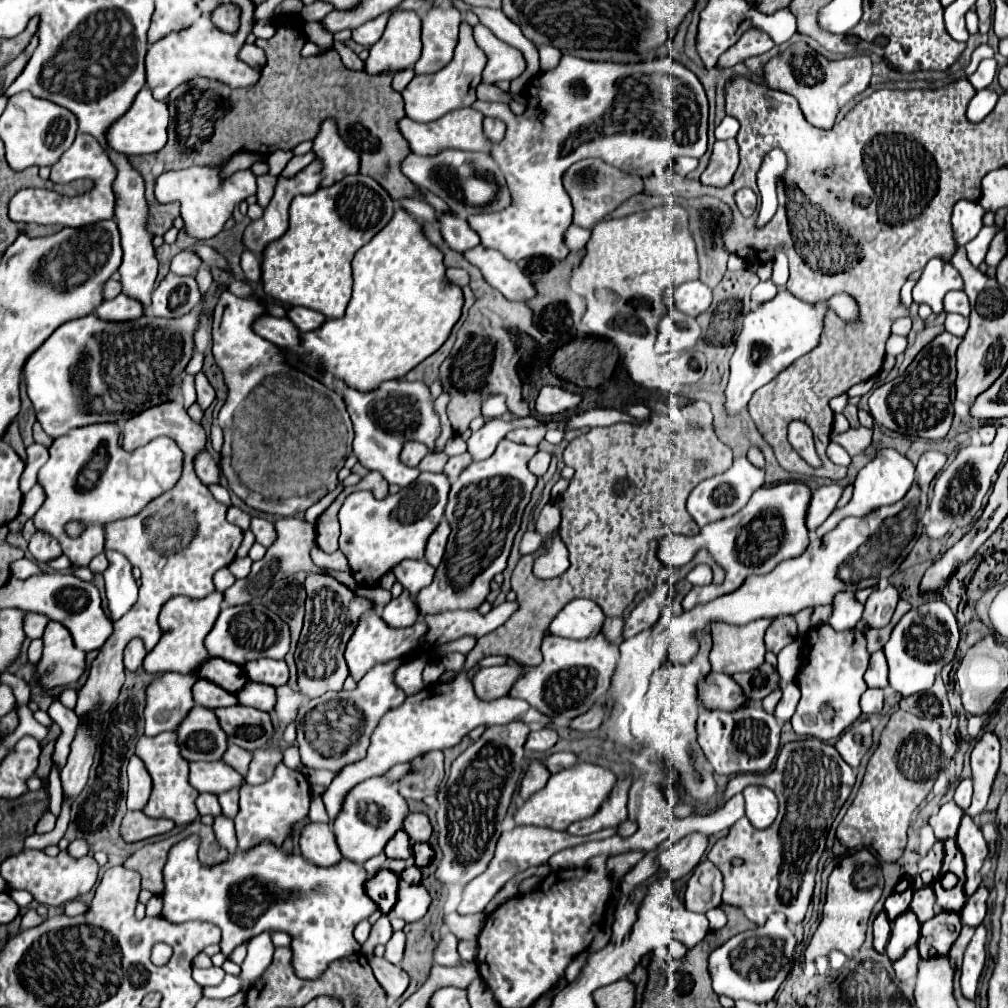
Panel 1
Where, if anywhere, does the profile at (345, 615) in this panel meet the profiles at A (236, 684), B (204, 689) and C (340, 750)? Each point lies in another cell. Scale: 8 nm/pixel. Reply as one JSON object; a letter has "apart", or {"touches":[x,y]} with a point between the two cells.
{"A":"apart","B":"apart","C":{"touches":[325,693]}}

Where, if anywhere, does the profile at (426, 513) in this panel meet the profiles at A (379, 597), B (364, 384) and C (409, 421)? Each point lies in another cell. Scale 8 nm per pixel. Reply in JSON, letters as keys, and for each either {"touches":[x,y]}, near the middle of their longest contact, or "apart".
{"A":{"touches":[368,586]},"B":"apart","C":{"touches":[412,481]}}

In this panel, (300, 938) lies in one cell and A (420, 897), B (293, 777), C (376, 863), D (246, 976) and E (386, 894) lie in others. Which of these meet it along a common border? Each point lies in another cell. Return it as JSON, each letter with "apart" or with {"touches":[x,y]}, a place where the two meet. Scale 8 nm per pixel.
{"A":"apart","B":{"touches":[258,845]},"C":{"touches":[365,871]},"D":{"touches":[260,932]},"E":{"touches":[369,895]}}

